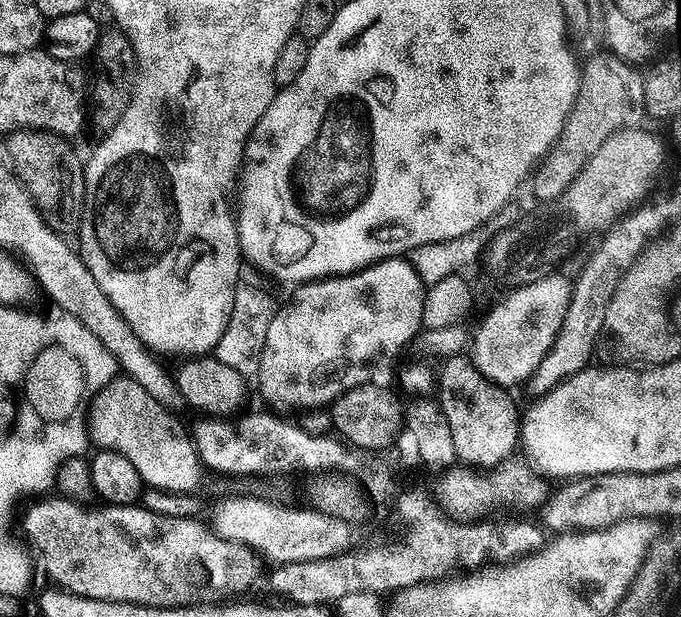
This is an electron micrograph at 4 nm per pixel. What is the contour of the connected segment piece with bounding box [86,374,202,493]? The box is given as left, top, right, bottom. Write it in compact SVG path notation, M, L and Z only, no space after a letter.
M117 375L116 379L109 380L107 384L95 389L96 397L87 405L88 420L86 419L86 433L89 441L97 449L105 452L117 452L138 470L141 481L148 488L161 488L167 492L190 492L195 493L200 488L200 478L202 475L202 465L200 457L196 454L196 445L187 435L179 436L172 429L172 424L168 421L165 407L152 400L138 382L134 382L129 376Z

